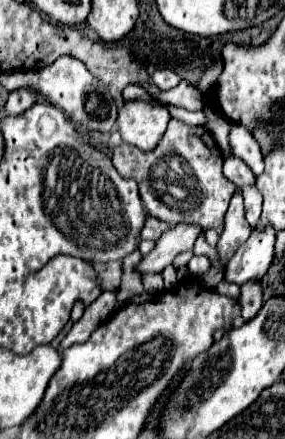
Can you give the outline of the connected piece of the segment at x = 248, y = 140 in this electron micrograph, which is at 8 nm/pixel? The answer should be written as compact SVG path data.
M234 124L230 130L230 144L234 150L234 156L242 158L252 172L258 176L264 170L264 162L262 162L262 154L260 154L260 146L254 140L254 136L250 134L250 130L246 130L240 124Z

